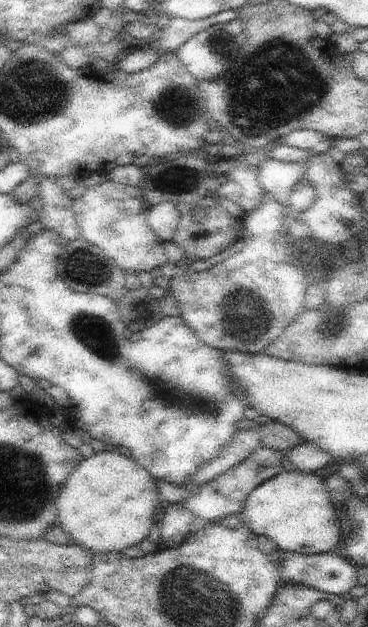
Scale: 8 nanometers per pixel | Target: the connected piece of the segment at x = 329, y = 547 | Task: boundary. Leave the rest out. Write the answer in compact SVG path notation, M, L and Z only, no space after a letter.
M280 472L259 485L247 497L241 516L255 536L272 540L279 550L300 554L343 551L346 539L340 530L341 511L332 501L323 478L314 473Z

